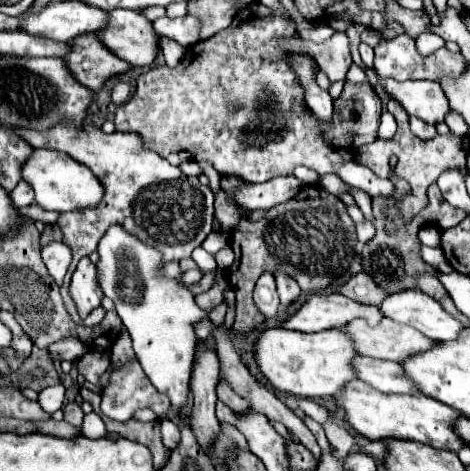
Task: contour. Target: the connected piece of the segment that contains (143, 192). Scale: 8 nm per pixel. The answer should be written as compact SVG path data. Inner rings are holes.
M63 124L63 126L53 126L49 132L17 130L17 134L25 142L29 142L33 148L51 148L51 150L69 154L73 160L87 166L105 188L101 204L93 208L79 208L73 212L63 212L59 214L59 220L57 220L57 226L63 232L63 242L73 252L73 262L67 270L67 276L61 288L61 296L65 300L65 306L71 318L77 324L95 326L105 316L103 306L99 306L87 318L79 318L77 306L69 294L69 282L71 282L71 274L77 268L77 262L83 256L89 256L91 252L97 250L97 244L101 236L105 236L109 226L121 224L125 232L129 232L131 236L137 236L143 244L157 248L163 254L163 266L173 260L179 262L179 260L191 258L191 252L197 246L201 246L201 242L213 230L213 192L211 188L201 186L199 178L195 176L185 176L177 166L171 166L159 154L145 150L137 134L129 134L129 132L105 134L103 130L91 124L83 128L75 128L73 124L71 126Z

